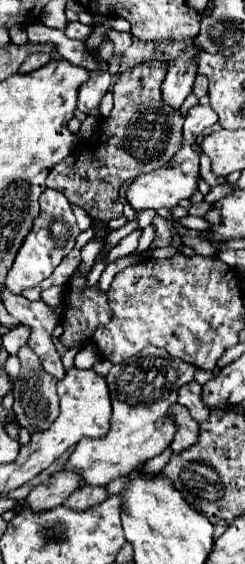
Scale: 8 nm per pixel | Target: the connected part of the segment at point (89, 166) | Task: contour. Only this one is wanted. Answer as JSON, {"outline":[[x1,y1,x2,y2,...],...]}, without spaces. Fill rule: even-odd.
{"outline":[[155,55,145,63,125,69,113,87,115,107,109,119,97,125,95,135,91,139,79,141,67,161,55,165,55,169,51,169,47,177,47,187,61,191,69,199,69,203,85,209,93,219,111,221,121,217,121,183,145,171,163,167,179,149,183,117,179,111,173,111,169,105,163,105,163,63,169,63,169,57]]}

